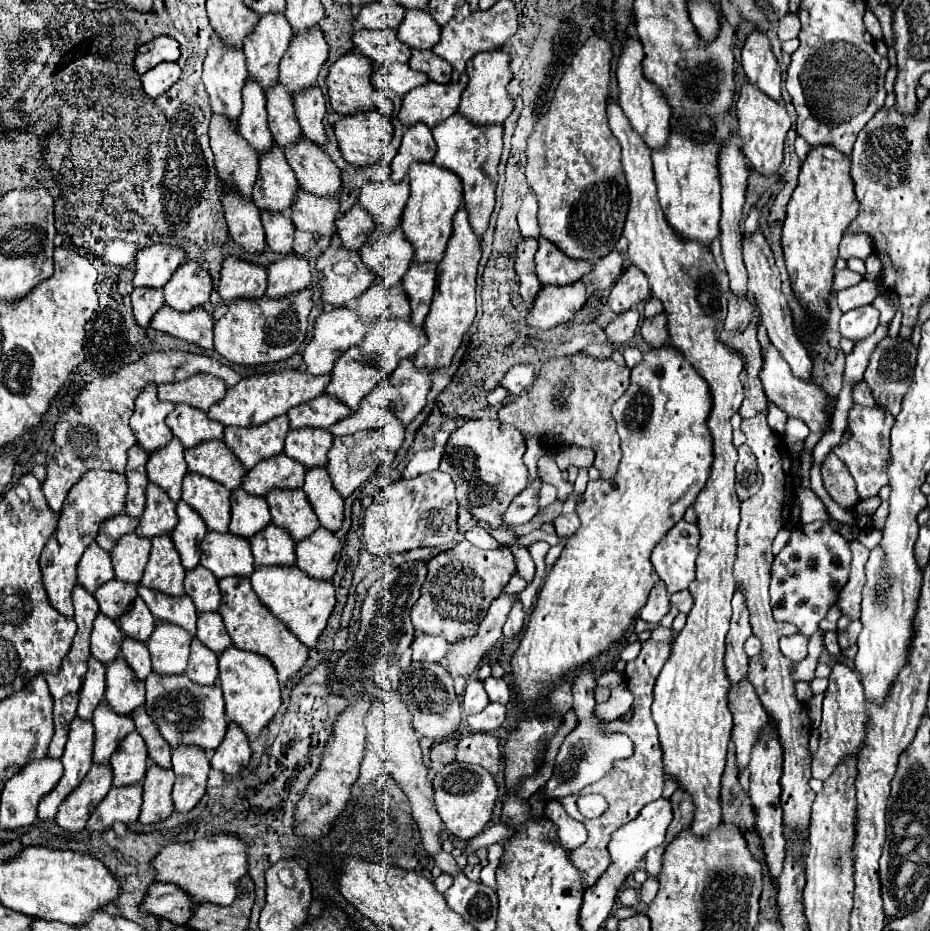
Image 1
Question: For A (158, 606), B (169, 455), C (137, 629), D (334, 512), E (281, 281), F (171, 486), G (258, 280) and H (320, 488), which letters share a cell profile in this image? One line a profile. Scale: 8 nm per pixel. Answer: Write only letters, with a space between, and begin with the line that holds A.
A
B F
C
D H
E
G

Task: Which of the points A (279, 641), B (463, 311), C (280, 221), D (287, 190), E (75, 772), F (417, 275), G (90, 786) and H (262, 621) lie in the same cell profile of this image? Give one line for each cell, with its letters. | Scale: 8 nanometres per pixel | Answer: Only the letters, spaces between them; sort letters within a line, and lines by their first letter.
A H
B
C
D
E
F
G

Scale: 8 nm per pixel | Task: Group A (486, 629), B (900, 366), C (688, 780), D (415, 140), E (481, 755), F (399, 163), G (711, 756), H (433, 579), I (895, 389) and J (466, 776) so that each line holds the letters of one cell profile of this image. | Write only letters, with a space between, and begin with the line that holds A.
A
B I
C G
D F
E
H
J

